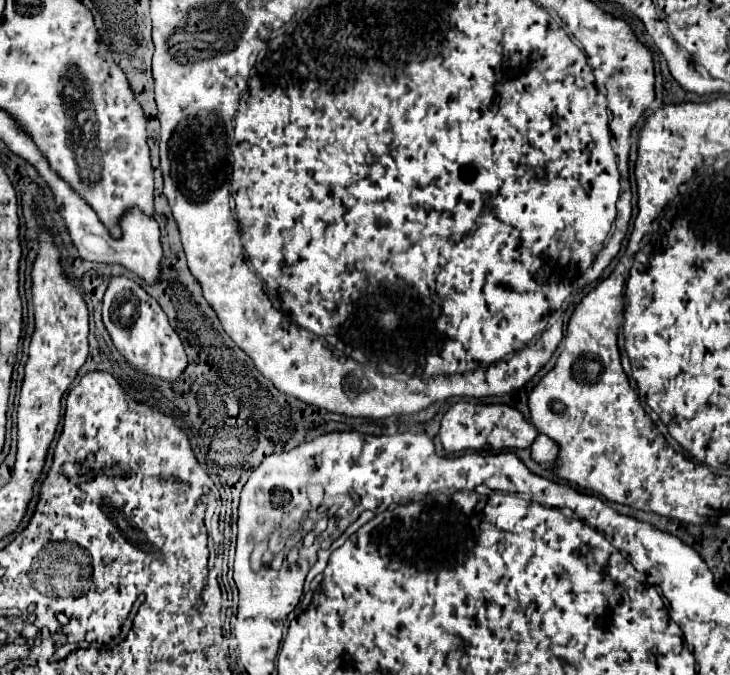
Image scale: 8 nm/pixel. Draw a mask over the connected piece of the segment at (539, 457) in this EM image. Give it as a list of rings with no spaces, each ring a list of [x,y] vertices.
[[[540,434],[532,444],[532,458],[542,466],[552,464],[552,458],[556,458],[556,444],[550,438],[544,438],[544,434]]]

